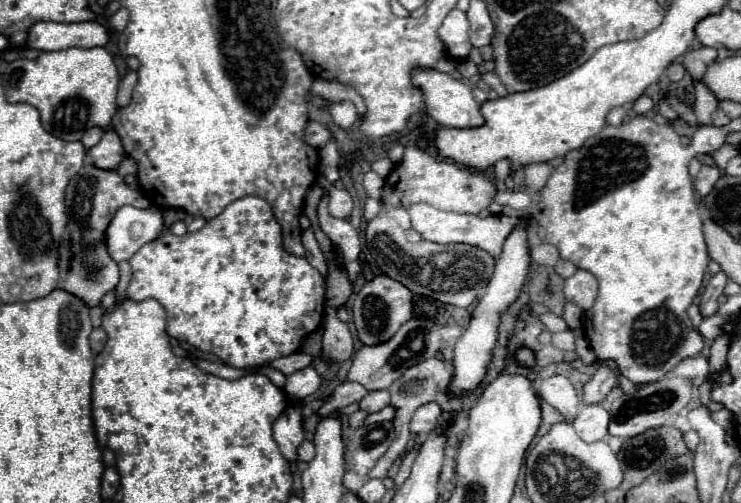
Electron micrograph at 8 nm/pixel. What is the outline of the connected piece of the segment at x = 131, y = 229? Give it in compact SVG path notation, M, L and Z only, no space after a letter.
M134 206L120 208L106 230L110 256L116 262L128 260L138 248L156 240L162 228L162 214L154 206L150 210L140 210Z

